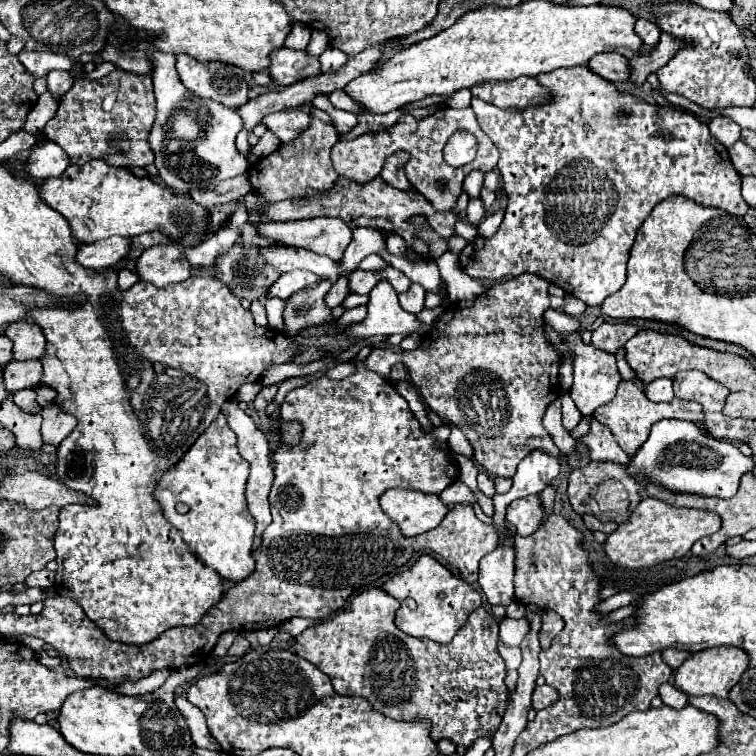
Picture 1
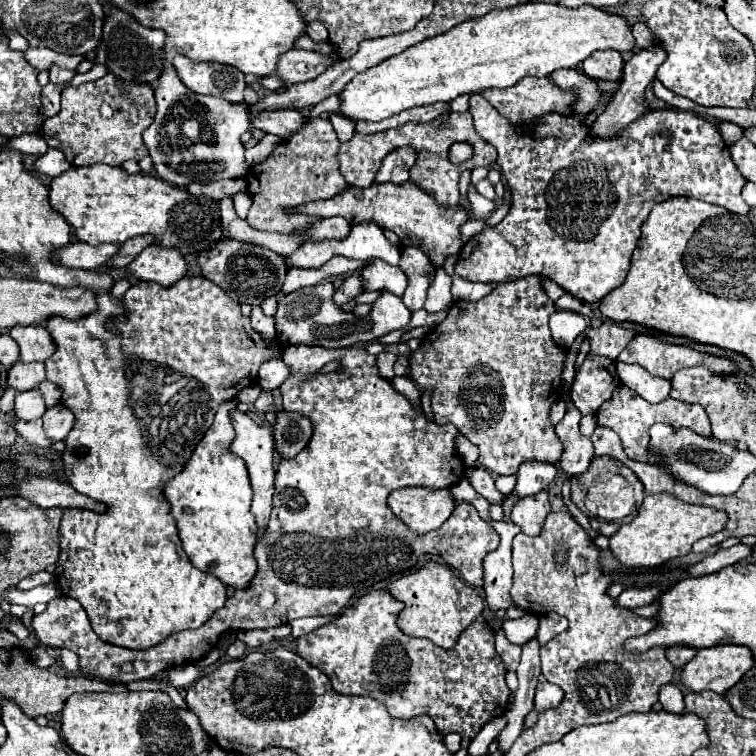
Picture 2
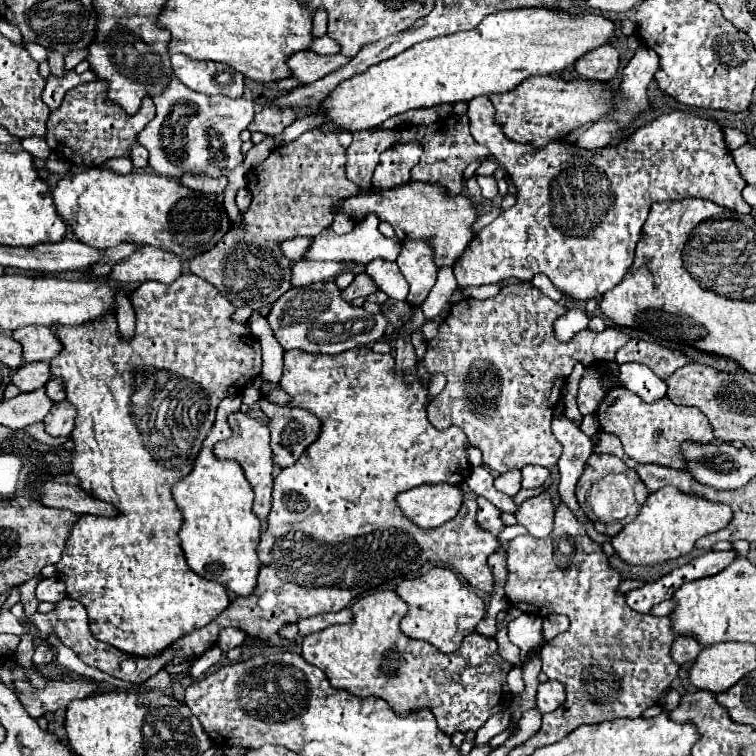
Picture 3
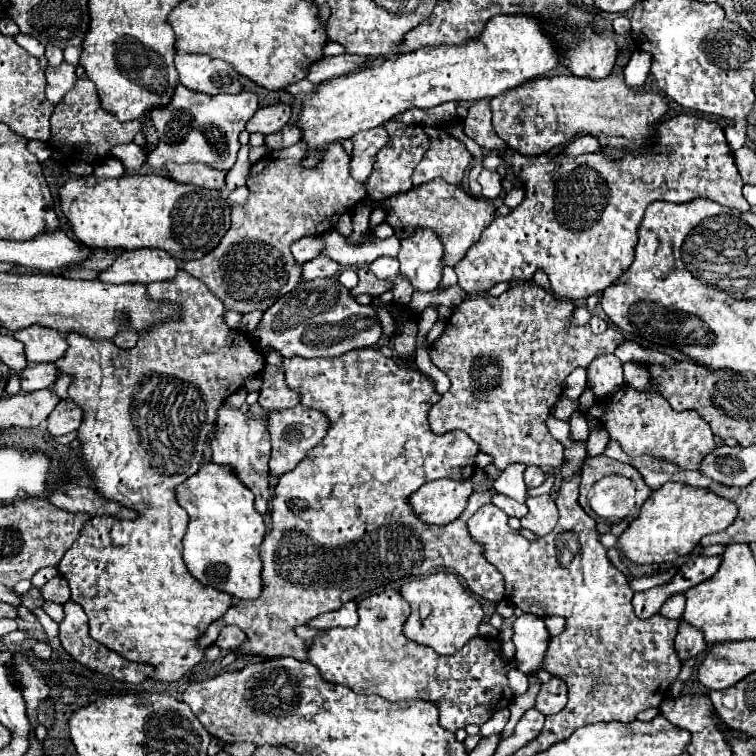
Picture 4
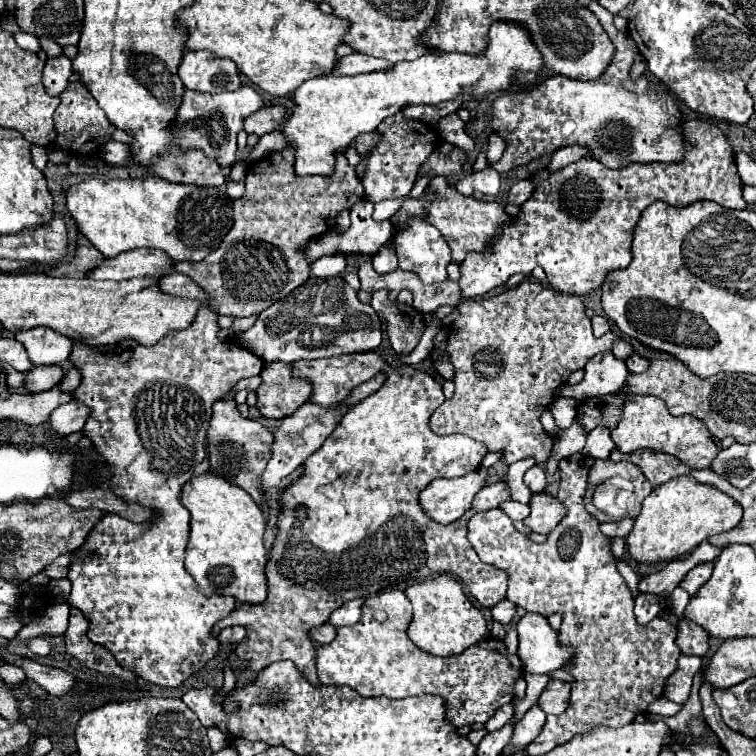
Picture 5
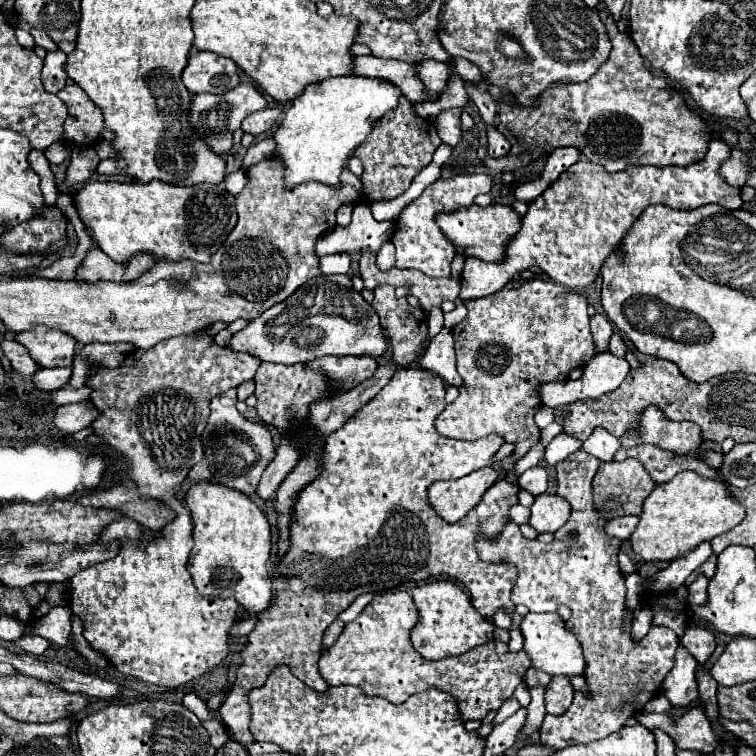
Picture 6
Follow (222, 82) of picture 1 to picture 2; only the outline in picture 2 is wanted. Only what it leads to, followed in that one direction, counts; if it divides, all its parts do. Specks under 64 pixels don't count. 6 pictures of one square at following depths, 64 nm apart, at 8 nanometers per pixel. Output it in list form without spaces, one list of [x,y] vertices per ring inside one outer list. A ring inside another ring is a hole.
[[[176,54],[172,58],[180,80],[196,94],[224,98],[232,104],[244,102],[244,74],[234,66],[218,62],[192,62],[188,56]]]

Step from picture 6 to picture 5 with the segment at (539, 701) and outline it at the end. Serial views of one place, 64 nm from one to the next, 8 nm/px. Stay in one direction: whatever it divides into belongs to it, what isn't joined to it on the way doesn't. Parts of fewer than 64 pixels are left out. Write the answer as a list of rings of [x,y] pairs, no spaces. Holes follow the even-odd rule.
[[[532,706],[524,718],[514,726],[514,734],[512,734],[512,740],[510,740],[510,746],[514,748],[524,748],[528,746],[540,732],[542,732],[542,726],[544,726],[544,720],[546,720],[546,714],[536,706]]]

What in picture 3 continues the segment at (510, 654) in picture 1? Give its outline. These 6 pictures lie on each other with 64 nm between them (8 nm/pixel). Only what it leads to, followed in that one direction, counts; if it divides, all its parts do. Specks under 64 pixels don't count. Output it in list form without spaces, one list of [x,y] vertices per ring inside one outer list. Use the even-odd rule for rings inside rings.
[[[500,628],[498,632],[496,632],[496,642],[498,642],[498,652],[500,652],[500,656],[508,662],[508,664],[512,664],[512,666],[520,666],[520,648],[516,648],[510,640],[508,640],[508,630],[506,628]]]

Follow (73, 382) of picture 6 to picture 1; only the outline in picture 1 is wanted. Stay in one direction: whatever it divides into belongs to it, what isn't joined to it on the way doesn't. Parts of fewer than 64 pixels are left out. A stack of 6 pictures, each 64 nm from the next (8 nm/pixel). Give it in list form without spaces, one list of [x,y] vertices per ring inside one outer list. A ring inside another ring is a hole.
[[[38,384],[36,388],[36,394],[38,394],[38,404],[42,406],[42,408],[46,408],[46,406],[50,406],[52,404],[52,400],[56,398],[56,392],[50,388],[50,386],[46,386],[46,384]]]

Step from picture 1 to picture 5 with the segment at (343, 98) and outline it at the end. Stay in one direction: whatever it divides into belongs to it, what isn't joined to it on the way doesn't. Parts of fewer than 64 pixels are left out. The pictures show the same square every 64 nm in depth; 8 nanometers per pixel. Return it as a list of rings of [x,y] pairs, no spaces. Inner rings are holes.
[[[286,148],[282,152],[270,154],[266,160],[258,160],[248,168],[246,176],[246,194],[240,200],[234,200],[234,226],[224,236],[222,244],[210,252],[202,262],[184,262],[176,264],[176,272],[182,272],[190,276],[196,284],[200,284],[212,298],[212,304],[218,308],[220,314],[228,316],[250,316],[260,314],[286,294],[290,294],[294,288],[304,284],[308,280],[308,268],[310,260],[300,252],[304,244],[308,244],[310,238],[326,234],[334,230],[336,216],[342,210],[350,210],[356,202],[364,198],[364,188],[360,178],[356,176],[354,168],[348,164],[344,154],[336,154],[334,172],[328,176],[298,176],[294,172],[296,152],[292,148]]]

